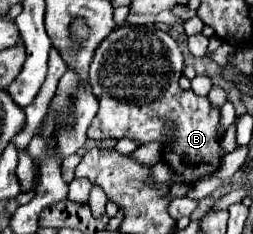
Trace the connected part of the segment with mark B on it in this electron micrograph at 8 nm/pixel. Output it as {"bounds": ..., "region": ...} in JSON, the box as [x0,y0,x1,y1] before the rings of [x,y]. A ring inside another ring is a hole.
{"bounds":[87,23,225,183],"region":[[[129,23],[129,25],[117,27],[117,31],[113,31],[113,35],[109,35],[109,39],[101,43],[101,47],[97,47],[89,69],[89,81],[99,101],[99,111],[91,121],[87,135],[91,139],[127,137],[127,139],[137,139],[141,145],[149,141],[159,141],[163,145],[165,163],[173,173],[183,175],[183,171],[189,167],[193,169],[193,183],[197,183],[201,177],[213,175],[225,157],[225,149],[221,147],[223,135],[219,131],[221,111],[213,107],[207,97],[197,97],[191,89],[183,91],[179,87],[181,71],[183,71],[183,55],[173,37],[159,31],[151,23],[149,25]],[[167,123],[173,123],[173,129],[169,129]]]}

